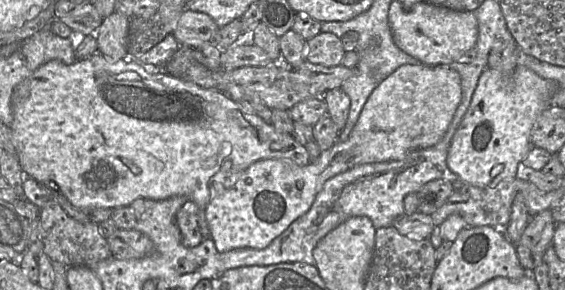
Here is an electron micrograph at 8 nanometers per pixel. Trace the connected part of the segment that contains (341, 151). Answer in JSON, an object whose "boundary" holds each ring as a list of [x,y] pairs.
{"boundary":[[[450,65],[400,66],[371,93],[348,139],[337,141],[330,149],[322,152],[316,161],[300,167],[287,160],[261,160],[230,175],[222,183],[212,183],[205,215],[210,238],[216,249],[220,253],[234,249],[264,249],[297,218],[308,212],[328,179],[358,165],[399,161],[412,152],[436,145],[451,124],[461,98],[461,77]]]}

